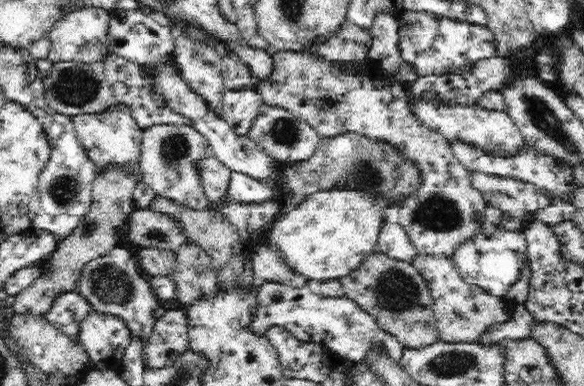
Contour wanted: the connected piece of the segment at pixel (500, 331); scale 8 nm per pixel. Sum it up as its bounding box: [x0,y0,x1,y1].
[475,302,534,348]

